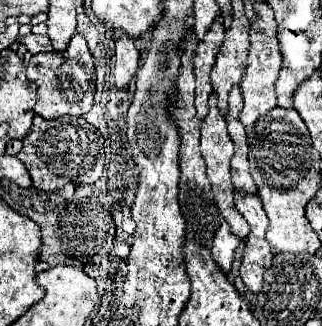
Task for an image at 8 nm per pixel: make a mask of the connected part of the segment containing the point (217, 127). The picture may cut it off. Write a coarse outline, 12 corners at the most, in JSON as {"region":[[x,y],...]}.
{"region":[[210,94],[200,144],[216,206],[232,234],[250,226],[234,206],[232,140]]}

